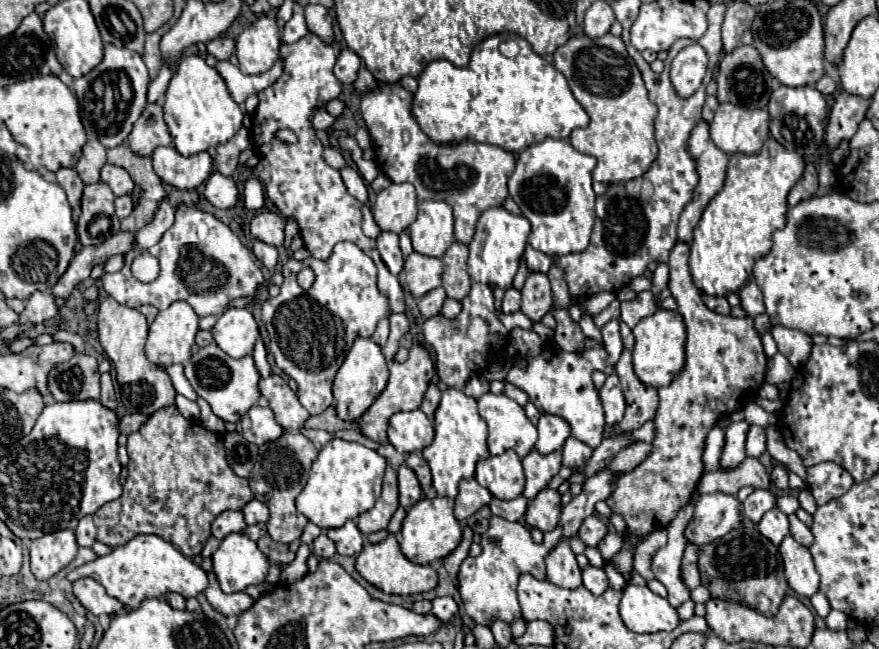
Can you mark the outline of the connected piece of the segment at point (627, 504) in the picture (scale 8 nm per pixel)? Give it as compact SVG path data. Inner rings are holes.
M682 240L670 252L670 282L668 288L678 304L678 312L686 324L686 362L668 386L658 388L660 406L656 410L656 440L652 442L652 454L636 466L630 474L624 474L608 498L608 506L622 514L630 530L624 548L612 560L626 576L632 570L634 546L652 530L666 528L676 512L688 502L702 476L702 452L708 432L716 420L732 414L738 406L746 406L756 400L758 388L766 382L766 354L752 318L722 316L708 310L702 302L700 290L692 282L690 274L690 246Z

